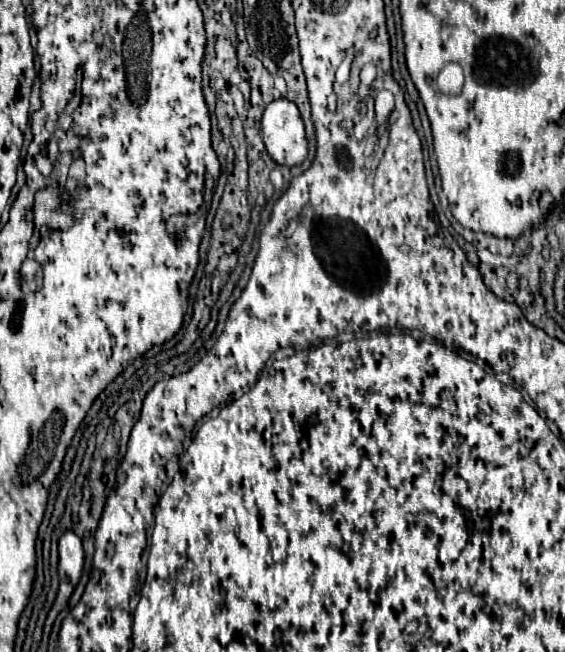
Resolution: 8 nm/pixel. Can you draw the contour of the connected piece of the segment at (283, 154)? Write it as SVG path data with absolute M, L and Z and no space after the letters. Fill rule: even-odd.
M278 99L266 107L262 117L262 139L266 151L278 165L300 165L308 155L304 123L292 101Z

